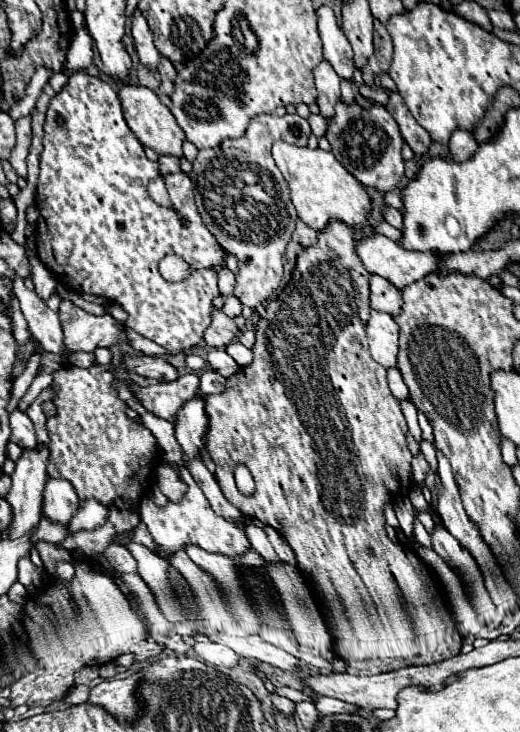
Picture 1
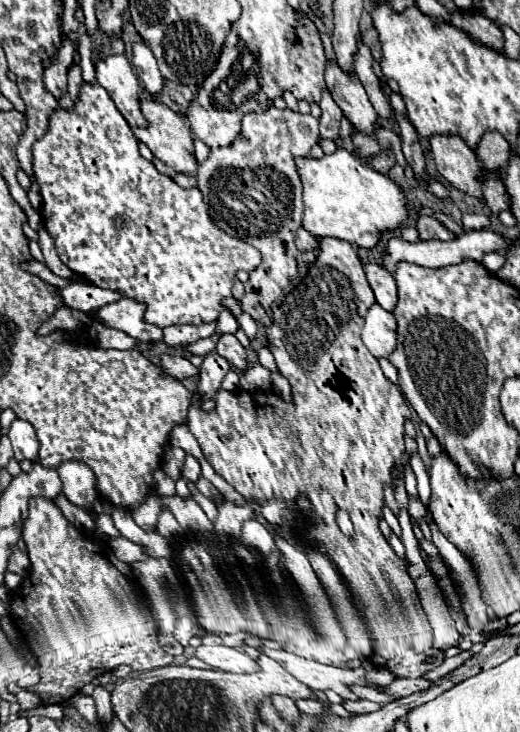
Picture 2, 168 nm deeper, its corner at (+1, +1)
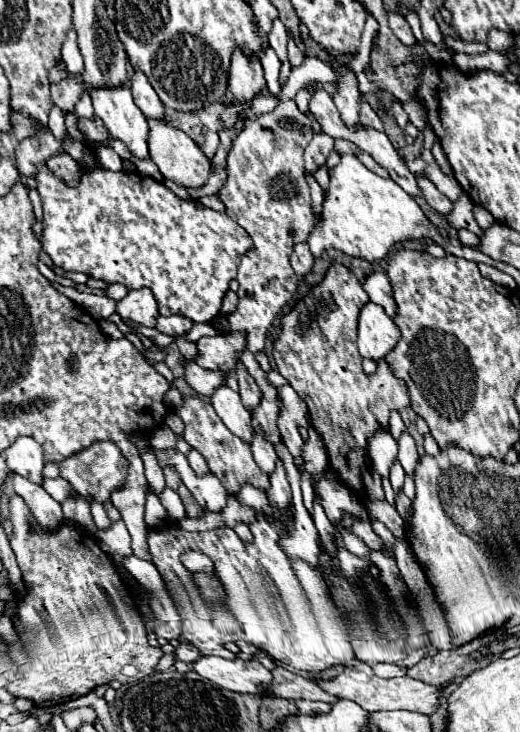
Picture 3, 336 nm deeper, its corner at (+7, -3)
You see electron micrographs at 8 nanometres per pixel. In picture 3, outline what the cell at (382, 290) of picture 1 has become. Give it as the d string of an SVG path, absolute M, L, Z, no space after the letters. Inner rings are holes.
M373 272L365 278L363 282L363 290L369 294L369 300L379 304L391 318L397 310L395 302L393 302L393 292L391 292L391 284L385 272Z

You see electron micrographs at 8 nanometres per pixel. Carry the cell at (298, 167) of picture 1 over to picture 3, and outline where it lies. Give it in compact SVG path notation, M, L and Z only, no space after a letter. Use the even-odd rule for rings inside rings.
M341 156L341 162L329 170L329 190L323 192L323 210L317 214L317 222L307 238L309 250L313 256L321 256L321 252L329 248L337 248L347 256L365 258L369 262L383 260L389 248L403 240L419 240L419 238L435 238L435 226L423 216L419 204L409 196L403 188L399 188L393 180L385 180L371 170L367 170L355 156Z

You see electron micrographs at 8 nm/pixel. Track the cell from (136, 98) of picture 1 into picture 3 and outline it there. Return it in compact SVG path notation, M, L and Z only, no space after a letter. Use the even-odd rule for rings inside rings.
M149 120L149 158L157 164L161 174L185 188L201 188L209 176L209 160L199 146L183 132L169 126L165 120Z

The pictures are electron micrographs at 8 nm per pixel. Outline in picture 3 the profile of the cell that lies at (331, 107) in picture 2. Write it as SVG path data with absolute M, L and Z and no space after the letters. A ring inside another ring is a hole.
M323 130L313 136L313 140L309 142L309 146L305 148L305 168L309 172L315 172L315 168L319 164L325 164L329 152L333 150L333 142L335 140L327 132L323 132Z

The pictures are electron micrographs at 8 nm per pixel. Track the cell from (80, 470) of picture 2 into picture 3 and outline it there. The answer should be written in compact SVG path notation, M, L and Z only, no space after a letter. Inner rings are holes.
M95 442L93 446L69 456L67 460L63 460L59 464L61 470L61 478L65 478L73 490L73 494L83 496L85 500L97 500L97 502L107 502L111 492L123 482L125 478L125 470L127 470L127 462L121 456L121 452L117 450L117 446L113 446L113 442Z

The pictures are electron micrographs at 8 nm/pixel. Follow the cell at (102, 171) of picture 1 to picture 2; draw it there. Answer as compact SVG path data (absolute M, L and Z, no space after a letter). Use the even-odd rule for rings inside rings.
M83 82L79 100L73 106L73 110L67 112L67 110L59 108L59 110L55 110L51 114L47 134L33 144L33 174L35 174L35 178L37 178L39 186L41 186L41 196L43 196L41 218L43 218L43 224L47 228L47 232L55 240L55 248L57 248L57 254L59 254L61 262L67 264L75 274L83 276L87 282L91 282L95 286L119 290L127 298L135 298L139 302L145 302L147 304L147 312L145 312L147 322L157 324L159 328L165 328L165 326L171 326L171 324L203 324L203 322L213 322L219 316L219 312L223 310L221 300L231 296L231 286L235 282L237 270L251 272L261 262L259 250L255 250L251 244L247 244L247 242L243 242L243 240L239 240L235 236L229 236L227 232L219 230L211 222L209 206L203 200L203 194L201 194L199 188L181 188L169 176L157 172L157 168L149 160L141 158L141 154L137 150L137 138L135 138L133 130L129 128L129 124L121 116L121 112L115 108L115 104L109 98L109 94L105 92L105 88L99 86L99 84L85 84Z

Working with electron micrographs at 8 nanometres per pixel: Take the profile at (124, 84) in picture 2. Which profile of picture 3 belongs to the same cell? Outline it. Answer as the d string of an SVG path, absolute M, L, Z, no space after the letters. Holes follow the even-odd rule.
M129 84L91 88L91 98L95 114L105 122L109 134L123 140L135 156L147 158L147 118L133 102Z

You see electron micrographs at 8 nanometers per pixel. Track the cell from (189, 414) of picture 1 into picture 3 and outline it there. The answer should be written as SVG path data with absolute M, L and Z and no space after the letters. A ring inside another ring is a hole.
M219 334L213 338L201 338L197 342L199 354L195 362L205 370L223 370L229 374L239 360L239 352L245 350L243 334Z

